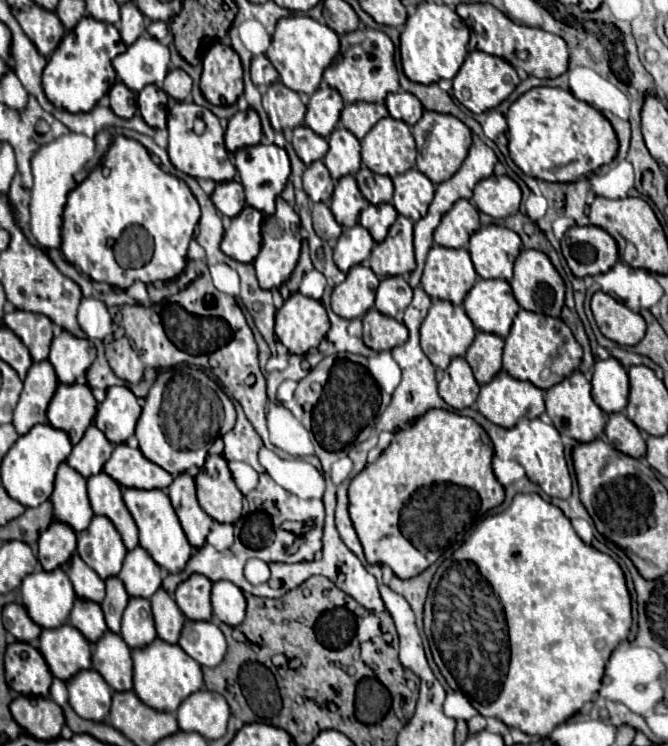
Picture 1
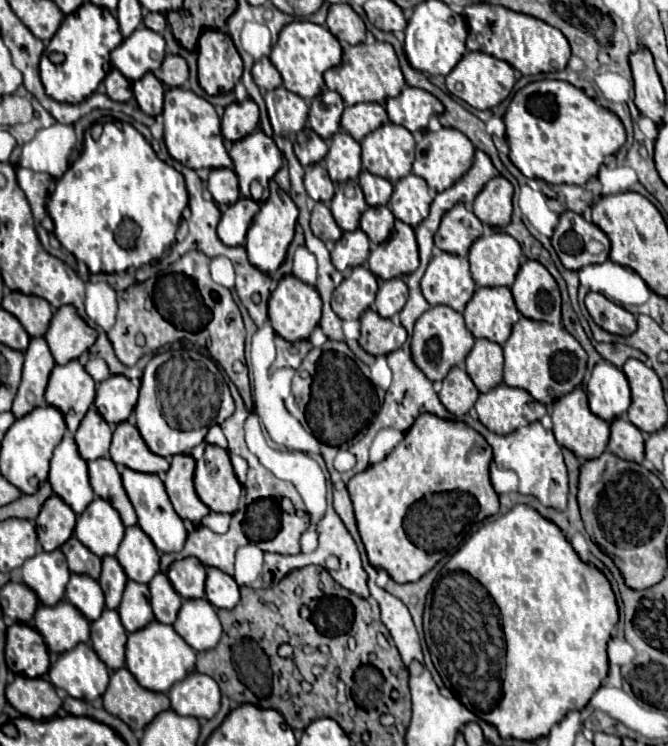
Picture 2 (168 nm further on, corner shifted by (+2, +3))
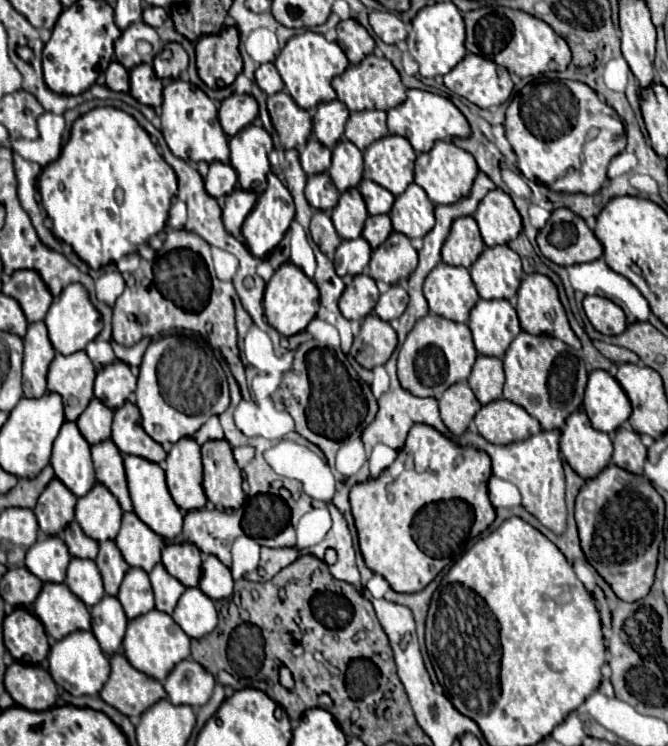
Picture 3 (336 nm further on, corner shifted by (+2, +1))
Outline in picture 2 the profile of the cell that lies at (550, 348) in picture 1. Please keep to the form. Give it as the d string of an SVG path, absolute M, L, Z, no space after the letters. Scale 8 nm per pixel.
M520 317L520 321L512 327L512 335L502 345L502 349L504 349L504 383L508 387L528 391L542 405L552 405L556 399L568 395L584 381L588 355L562 325L550 325L544 321Z

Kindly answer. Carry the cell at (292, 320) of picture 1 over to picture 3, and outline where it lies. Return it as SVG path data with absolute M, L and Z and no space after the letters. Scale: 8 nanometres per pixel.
M284 263L268 281L266 293L264 293L264 311L266 311L266 321L284 337L292 337L308 327L308 323L316 317L318 313L318 299L320 293L314 285L312 279L308 279L298 267L292 263Z

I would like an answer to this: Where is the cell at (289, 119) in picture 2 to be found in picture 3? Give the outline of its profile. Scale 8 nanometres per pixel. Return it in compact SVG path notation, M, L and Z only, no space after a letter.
M276 93L272 97L268 97L270 101L270 109L276 113L274 119L274 127L276 133L282 141L282 145L286 149L290 147L298 147L304 145L310 131L312 131L312 117L308 111L300 109L290 95L286 93Z

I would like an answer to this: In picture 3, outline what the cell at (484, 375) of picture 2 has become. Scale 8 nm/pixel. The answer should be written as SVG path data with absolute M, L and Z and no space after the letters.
M478 355L468 377L468 385L472 387L474 395L482 405L500 399L504 387L504 371L502 361L490 355Z

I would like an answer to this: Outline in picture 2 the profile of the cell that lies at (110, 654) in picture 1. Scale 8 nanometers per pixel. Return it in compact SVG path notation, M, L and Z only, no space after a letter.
M104 609L102 615L90 625L90 643L108 669L124 667L126 637L128 635L120 615L114 609Z

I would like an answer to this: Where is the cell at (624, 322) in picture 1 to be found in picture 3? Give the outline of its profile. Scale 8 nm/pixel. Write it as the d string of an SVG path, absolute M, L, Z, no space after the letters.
M588 295L584 297L582 305L586 317L594 325L594 329L600 331L602 335L620 335L628 327L624 311L610 299L604 299L600 295L592 295L592 297Z

